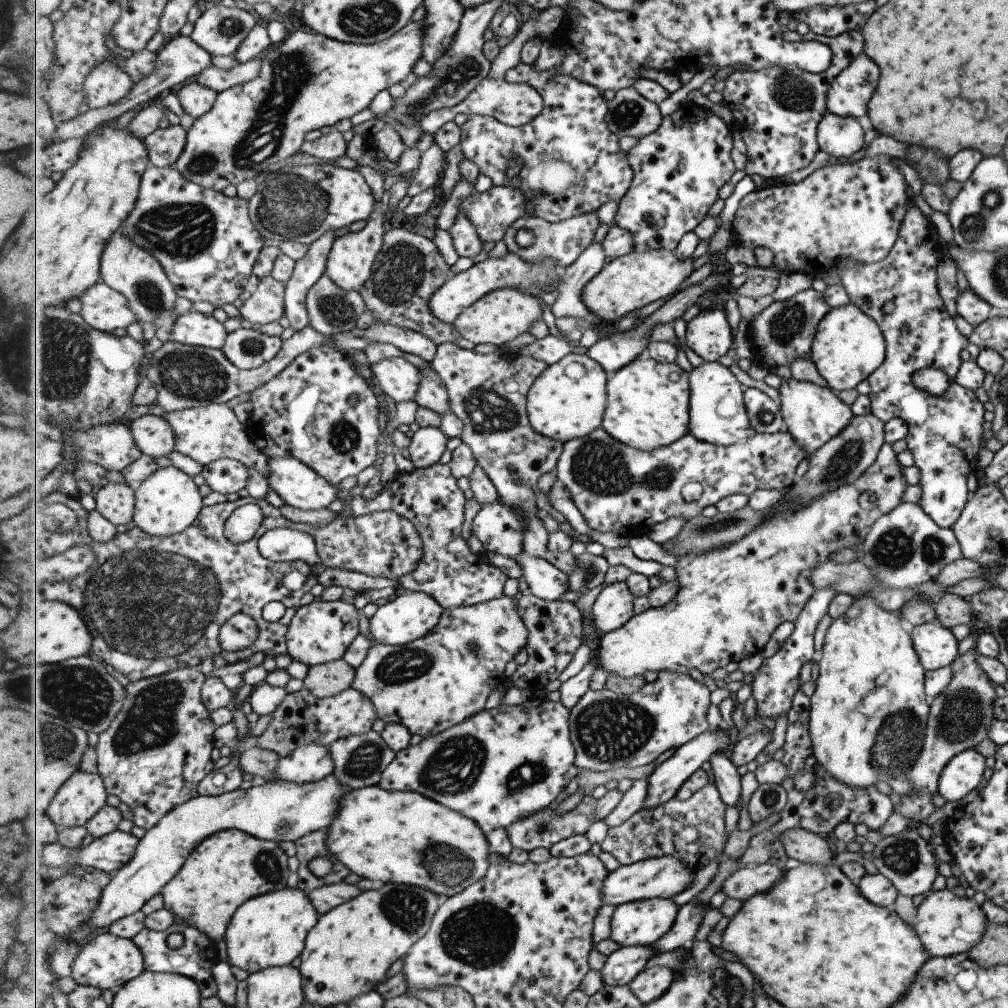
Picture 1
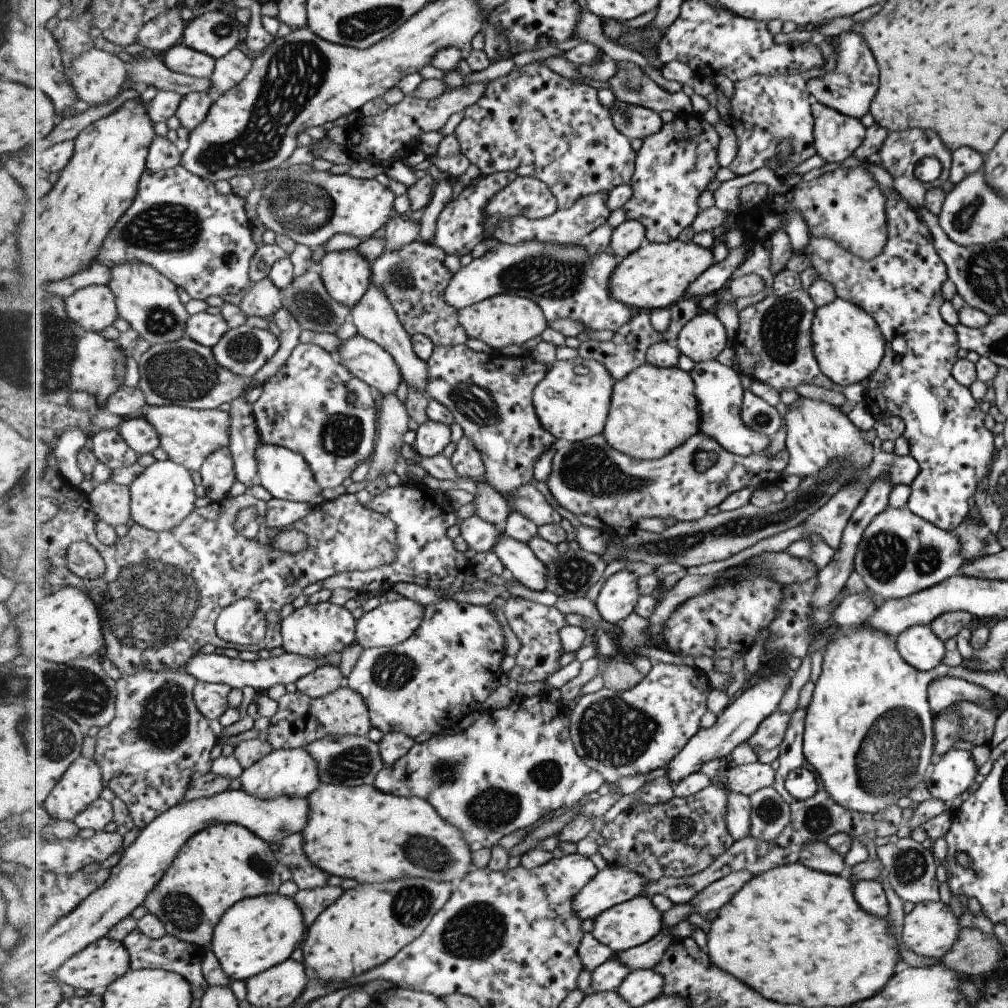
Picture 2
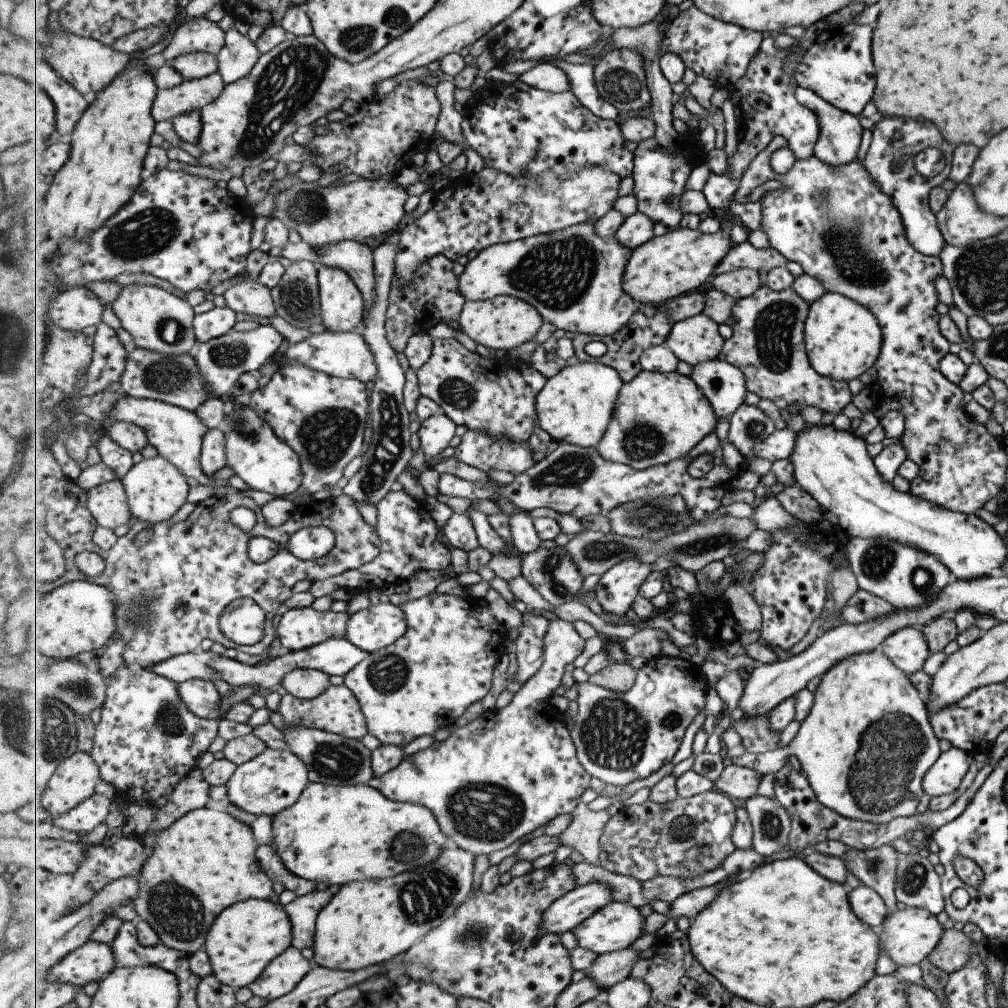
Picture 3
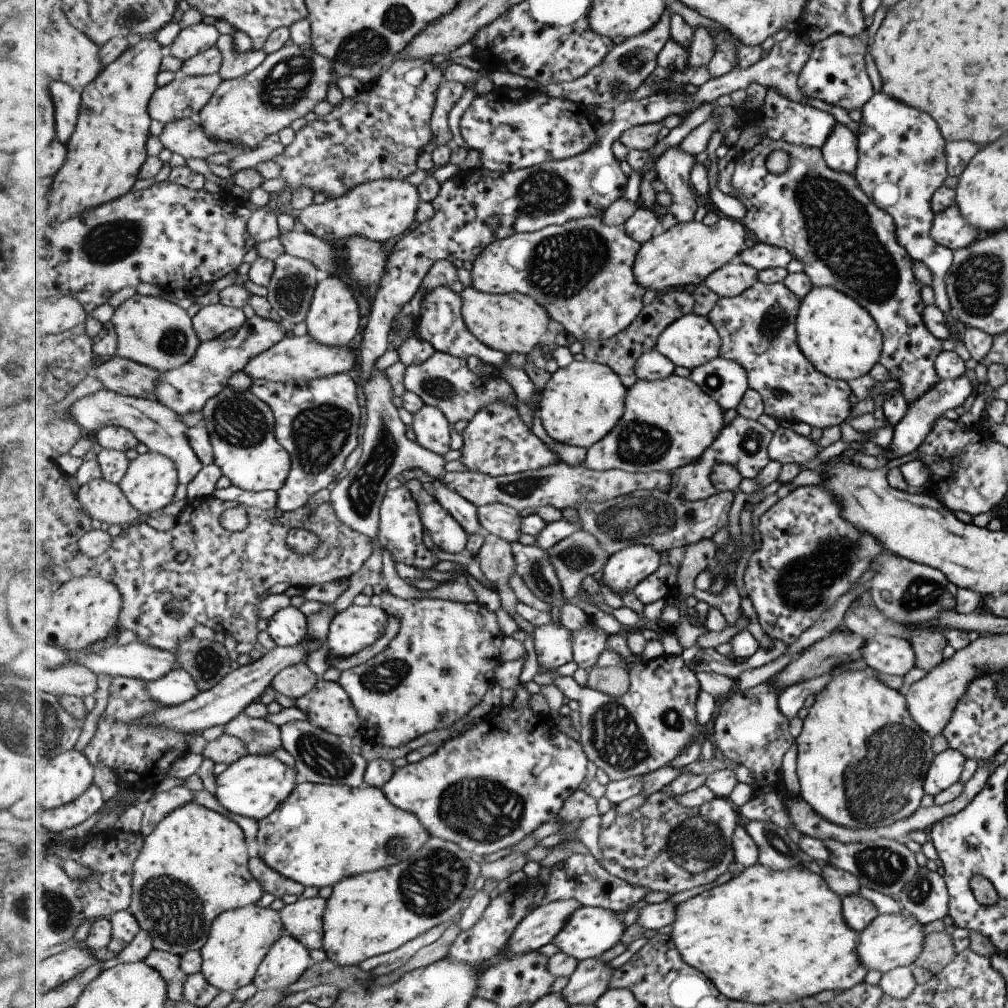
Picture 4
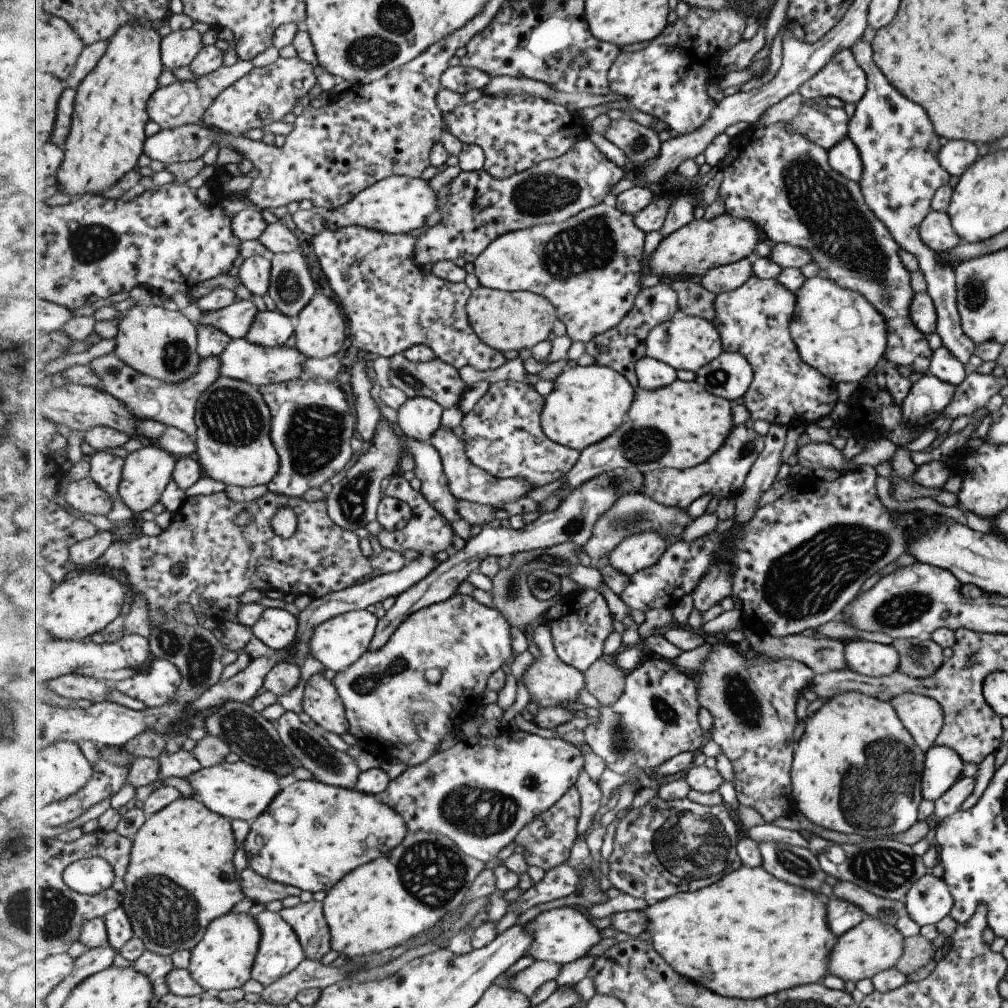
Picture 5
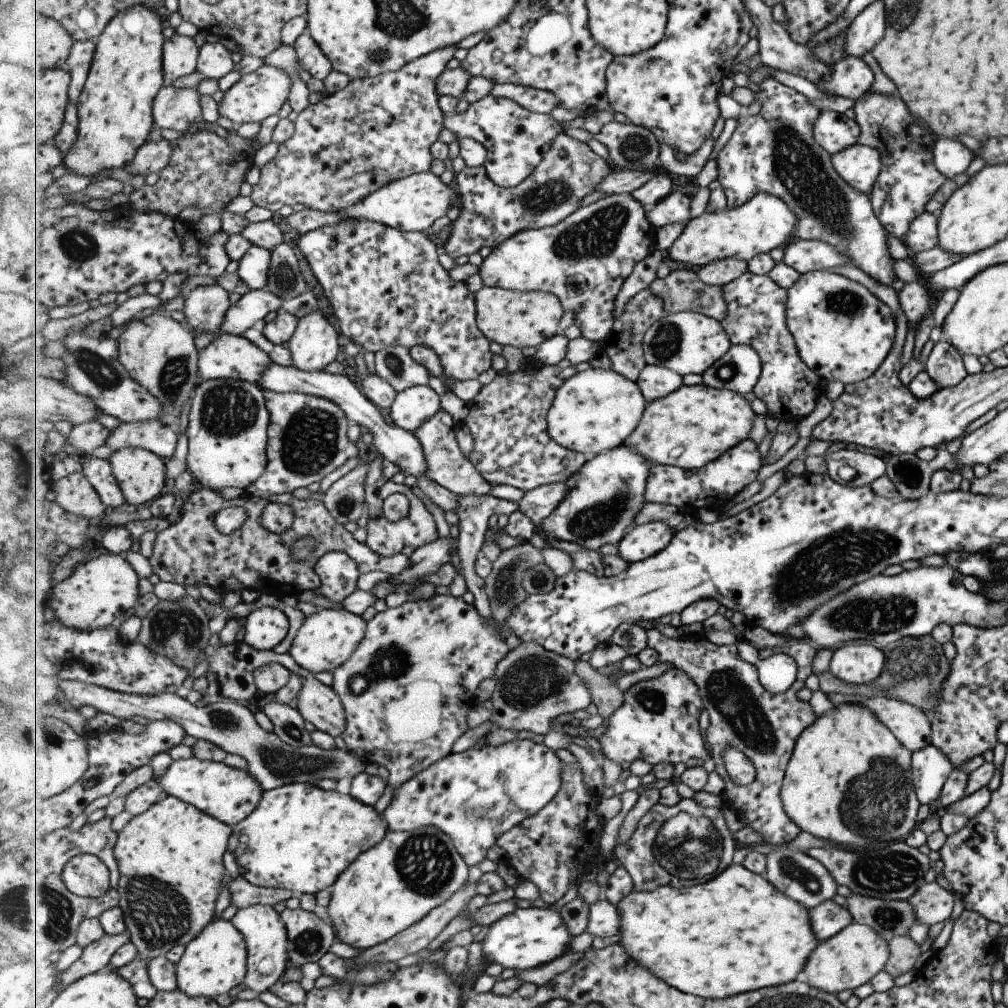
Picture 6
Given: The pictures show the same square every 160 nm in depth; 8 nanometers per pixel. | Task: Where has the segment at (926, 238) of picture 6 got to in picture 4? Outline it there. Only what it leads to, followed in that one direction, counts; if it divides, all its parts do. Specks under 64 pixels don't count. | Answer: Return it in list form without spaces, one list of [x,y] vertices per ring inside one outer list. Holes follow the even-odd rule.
[[[955,203],[941,212],[934,213],[930,237],[935,243],[950,251],[968,247],[980,235],[974,226],[966,223]]]

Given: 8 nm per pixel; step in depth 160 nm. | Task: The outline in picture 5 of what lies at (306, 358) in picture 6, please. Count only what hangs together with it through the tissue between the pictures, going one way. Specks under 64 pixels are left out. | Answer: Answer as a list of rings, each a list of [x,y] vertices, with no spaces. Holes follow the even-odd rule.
[[[316,294],[295,321],[296,346],[308,358],[337,354],[347,340],[347,322],[333,298]]]

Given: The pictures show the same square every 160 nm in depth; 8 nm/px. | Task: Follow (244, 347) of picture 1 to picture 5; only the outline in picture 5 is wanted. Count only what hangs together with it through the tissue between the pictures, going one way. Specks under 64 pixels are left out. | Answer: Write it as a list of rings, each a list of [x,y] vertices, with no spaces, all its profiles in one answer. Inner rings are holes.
[[[277,310],[259,312],[246,338],[253,344],[265,347],[285,345],[296,332],[295,321]],[[114,352],[94,358],[88,365],[103,380],[103,388],[101,390],[109,392],[117,400],[121,400],[125,404],[125,408],[129,408],[136,419],[143,421],[152,420],[179,428],[189,438],[196,437],[197,433],[196,405],[200,403],[201,396],[213,384],[217,383],[217,378],[221,377],[221,360],[219,360],[219,356],[202,360],[197,374],[193,378],[181,382],[181,384],[167,384],[163,380],[140,374],[136,369],[125,364]]]

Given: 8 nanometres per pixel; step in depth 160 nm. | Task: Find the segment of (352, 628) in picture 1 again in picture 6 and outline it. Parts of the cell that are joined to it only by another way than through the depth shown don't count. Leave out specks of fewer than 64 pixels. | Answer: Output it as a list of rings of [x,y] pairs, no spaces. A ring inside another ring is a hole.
[[[277,608],[255,609],[245,619],[244,642],[259,651],[272,651],[289,634],[289,618]]]

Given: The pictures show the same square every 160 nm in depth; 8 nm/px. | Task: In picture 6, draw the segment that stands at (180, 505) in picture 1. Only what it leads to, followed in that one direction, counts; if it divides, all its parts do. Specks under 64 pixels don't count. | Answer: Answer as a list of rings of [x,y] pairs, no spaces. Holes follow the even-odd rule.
[[[126,447],[109,458],[127,507],[148,506],[167,484],[167,461],[142,447]]]

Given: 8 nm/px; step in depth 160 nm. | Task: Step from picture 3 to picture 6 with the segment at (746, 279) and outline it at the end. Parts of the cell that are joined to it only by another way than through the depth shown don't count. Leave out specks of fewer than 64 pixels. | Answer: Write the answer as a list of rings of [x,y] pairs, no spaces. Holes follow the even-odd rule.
[[[725,258],[724,260],[713,260],[713,263],[701,267],[698,273],[701,280],[710,286],[727,286],[733,280],[744,276],[747,272],[747,261],[737,258]]]

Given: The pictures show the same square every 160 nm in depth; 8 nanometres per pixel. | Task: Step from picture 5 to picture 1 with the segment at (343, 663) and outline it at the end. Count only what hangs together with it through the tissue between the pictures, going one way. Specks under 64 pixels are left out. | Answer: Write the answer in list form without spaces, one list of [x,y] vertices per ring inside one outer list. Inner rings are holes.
[[[405,591],[396,599],[378,608],[374,617],[369,620],[369,630],[375,643],[386,645],[407,645],[413,641],[429,636],[440,623],[444,608],[429,593],[423,591]]]

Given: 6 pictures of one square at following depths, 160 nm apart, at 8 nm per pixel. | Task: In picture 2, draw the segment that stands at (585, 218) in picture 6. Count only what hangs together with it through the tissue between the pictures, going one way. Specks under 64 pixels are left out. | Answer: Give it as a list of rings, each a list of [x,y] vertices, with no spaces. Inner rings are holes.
[[[529,241],[518,245],[499,243],[496,247],[488,250],[484,255],[473,259],[466,267],[457,271],[449,286],[446,288],[445,300],[458,311],[462,308],[473,306],[482,300],[493,298],[500,294],[522,296],[534,300],[544,309],[548,322],[557,319],[579,319],[591,330],[609,329],[616,333],[624,324],[627,324],[637,312],[629,305],[623,304],[612,296],[610,284],[612,274],[619,266],[616,256],[607,252],[590,257],[585,245],[558,245],[541,241]]]

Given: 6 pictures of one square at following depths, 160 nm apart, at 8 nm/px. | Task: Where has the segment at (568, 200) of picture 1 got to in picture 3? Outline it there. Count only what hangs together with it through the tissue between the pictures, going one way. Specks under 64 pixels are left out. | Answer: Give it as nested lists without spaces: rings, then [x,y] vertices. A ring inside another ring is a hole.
[[[521,79],[513,83],[497,81],[480,90],[468,103],[463,115],[464,142],[480,154],[485,167],[501,173],[521,177],[528,174],[540,175],[546,170],[552,170],[561,175],[601,165],[608,166],[621,178],[633,177],[634,151],[625,148],[626,138],[618,120],[601,119],[593,115],[571,91],[554,93],[536,89]]]

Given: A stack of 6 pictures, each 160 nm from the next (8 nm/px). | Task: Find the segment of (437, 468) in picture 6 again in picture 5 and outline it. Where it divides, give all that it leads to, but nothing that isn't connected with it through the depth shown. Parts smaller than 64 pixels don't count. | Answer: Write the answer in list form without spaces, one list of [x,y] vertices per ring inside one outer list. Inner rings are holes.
[[[441,427],[431,440],[431,444],[437,448],[443,459],[444,471],[446,472],[451,490],[458,499],[465,499],[472,503],[480,505],[491,505],[501,508],[504,505],[508,507],[515,504],[523,497],[535,489],[534,484],[525,479],[510,478],[498,479],[496,476],[489,474],[485,469],[479,468],[469,460],[466,453],[466,444],[463,439],[457,438],[450,428]]]

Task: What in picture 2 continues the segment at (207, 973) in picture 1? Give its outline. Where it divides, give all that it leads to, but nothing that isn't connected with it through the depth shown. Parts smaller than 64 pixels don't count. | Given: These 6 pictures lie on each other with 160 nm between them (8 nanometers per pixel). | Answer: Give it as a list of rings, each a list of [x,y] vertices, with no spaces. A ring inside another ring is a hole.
[[[139,928],[131,932],[122,943],[129,949],[132,956],[131,970],[165,969],[182,974],[192,984],[194,998],[202,999],[211,988],[202,969],[203,959],[209,952],[209,947],[201,947],[195,943],[181,940],[171,933],[167,933],[160,939],[152,939]]]

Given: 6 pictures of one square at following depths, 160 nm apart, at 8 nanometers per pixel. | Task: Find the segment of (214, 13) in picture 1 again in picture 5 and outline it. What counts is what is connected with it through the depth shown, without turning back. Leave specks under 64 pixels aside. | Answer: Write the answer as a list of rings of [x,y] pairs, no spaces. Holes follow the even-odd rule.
[[[194,29],[173,31],[162,38],[162,59],[165,69],[189,67],[202,48],[204,36]]]

